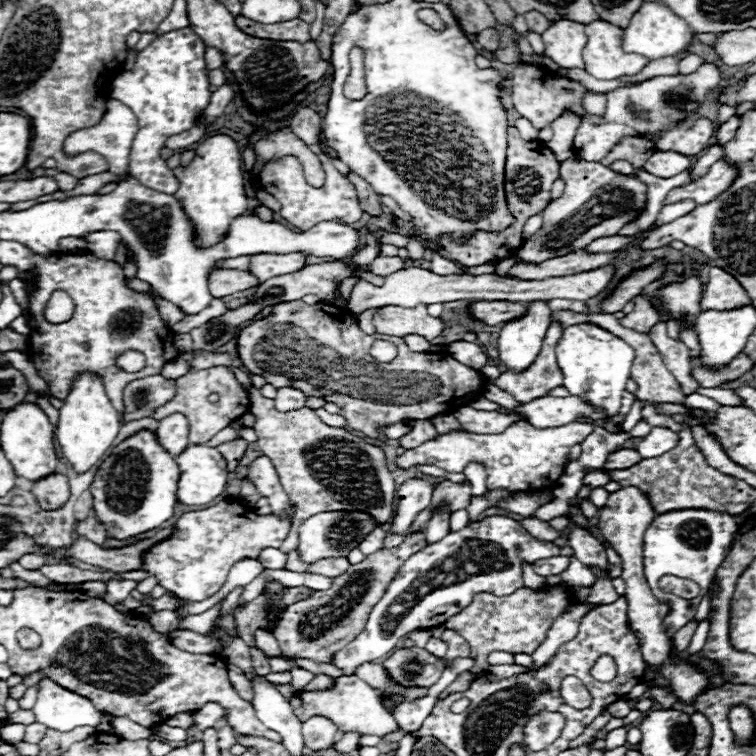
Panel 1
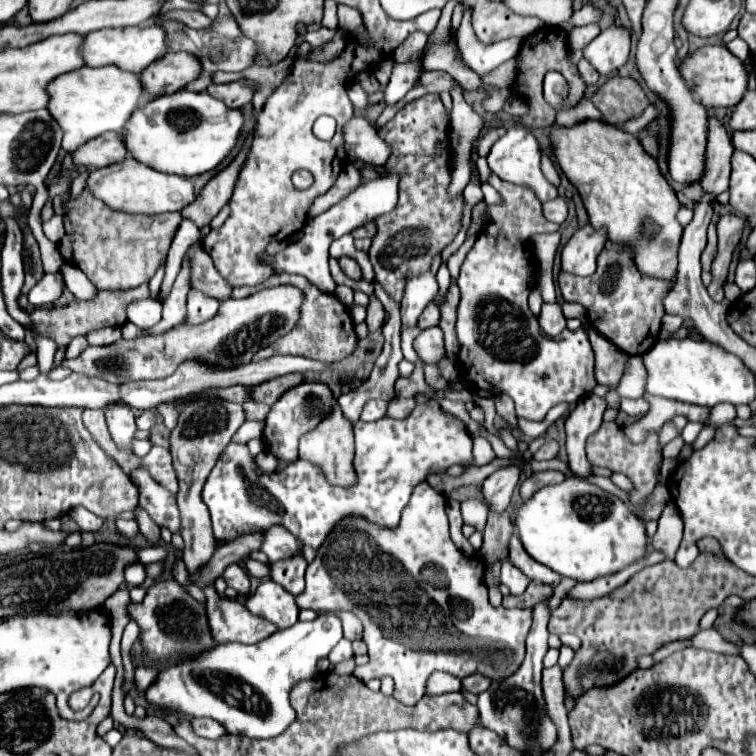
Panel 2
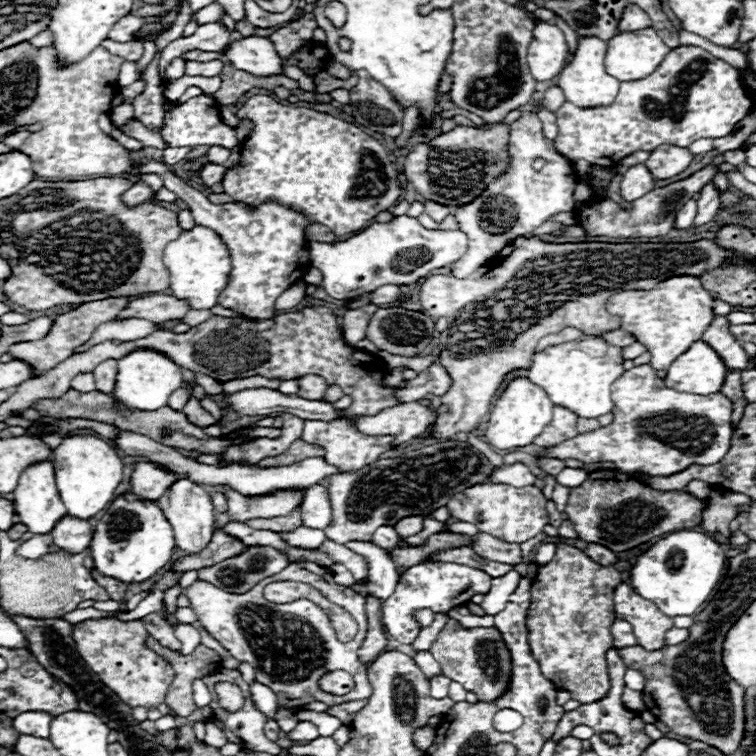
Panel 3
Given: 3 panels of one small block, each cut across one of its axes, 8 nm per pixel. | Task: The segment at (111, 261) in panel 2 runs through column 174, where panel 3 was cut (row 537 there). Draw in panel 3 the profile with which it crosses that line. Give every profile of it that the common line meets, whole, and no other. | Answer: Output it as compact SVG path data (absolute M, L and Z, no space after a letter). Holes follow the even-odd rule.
M216 530L208 548L204 548L202 552L198 554L186 554L182 558L178 558L174 564L172 564L172 572L186 572L186 570L200 570L200 568L206 568L206 566L212 566L212 564L218 564L222 560L228 560L228 558L234 558L236 554L240 554L246 546L224 534L222 530Z

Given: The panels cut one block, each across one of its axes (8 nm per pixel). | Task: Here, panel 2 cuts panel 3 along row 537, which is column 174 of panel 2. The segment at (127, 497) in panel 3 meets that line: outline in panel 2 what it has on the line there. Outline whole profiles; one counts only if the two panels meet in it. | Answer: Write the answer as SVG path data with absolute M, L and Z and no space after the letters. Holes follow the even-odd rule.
M180 90L138 108L126 122L122 136L126 136L130 154L150 168L178 176L198 176L214 170L234 154L242 128L242 110L230 110L208 92Z

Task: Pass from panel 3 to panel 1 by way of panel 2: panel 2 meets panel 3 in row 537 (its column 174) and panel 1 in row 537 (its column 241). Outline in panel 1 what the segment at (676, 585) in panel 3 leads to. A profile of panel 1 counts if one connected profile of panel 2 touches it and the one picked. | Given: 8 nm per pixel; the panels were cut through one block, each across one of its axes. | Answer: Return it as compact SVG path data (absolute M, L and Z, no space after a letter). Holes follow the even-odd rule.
M678 510L672 514L656 514L654 516L654 522L646 530L644 544L642 544L644 574L646 574L646 582L652 590L652 594L658 600L670 604L670 612L664 618L664 626L666 626L668 636L674 636L676 630L680 630L682 626L686 626L694 618L702 596L710 588L720 562L724 560L724 556L728 554L728 550L736 538L736 532L738 532L738 524L736 524L734 516L716 514L710 510ZM666 574L688 578L688 580L696 582L700 586L700 594L692 600L680 600L678 596L664 594L658 588L658 580Z

